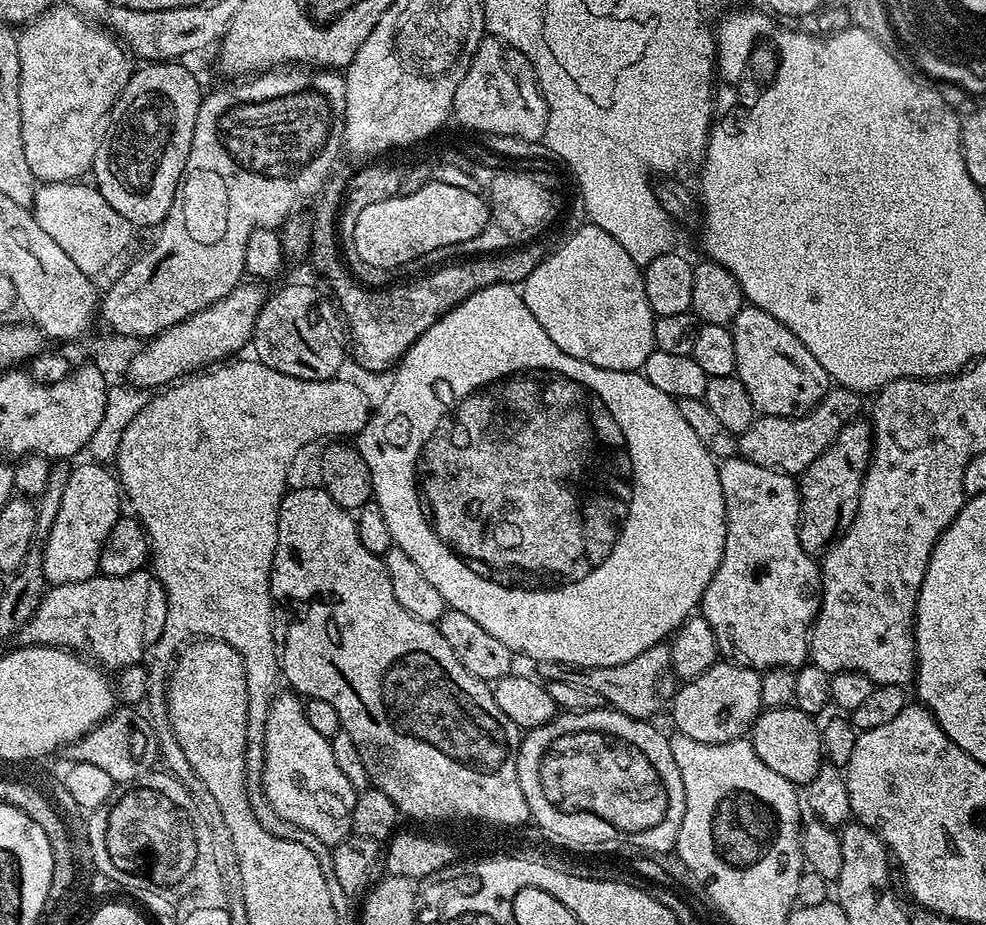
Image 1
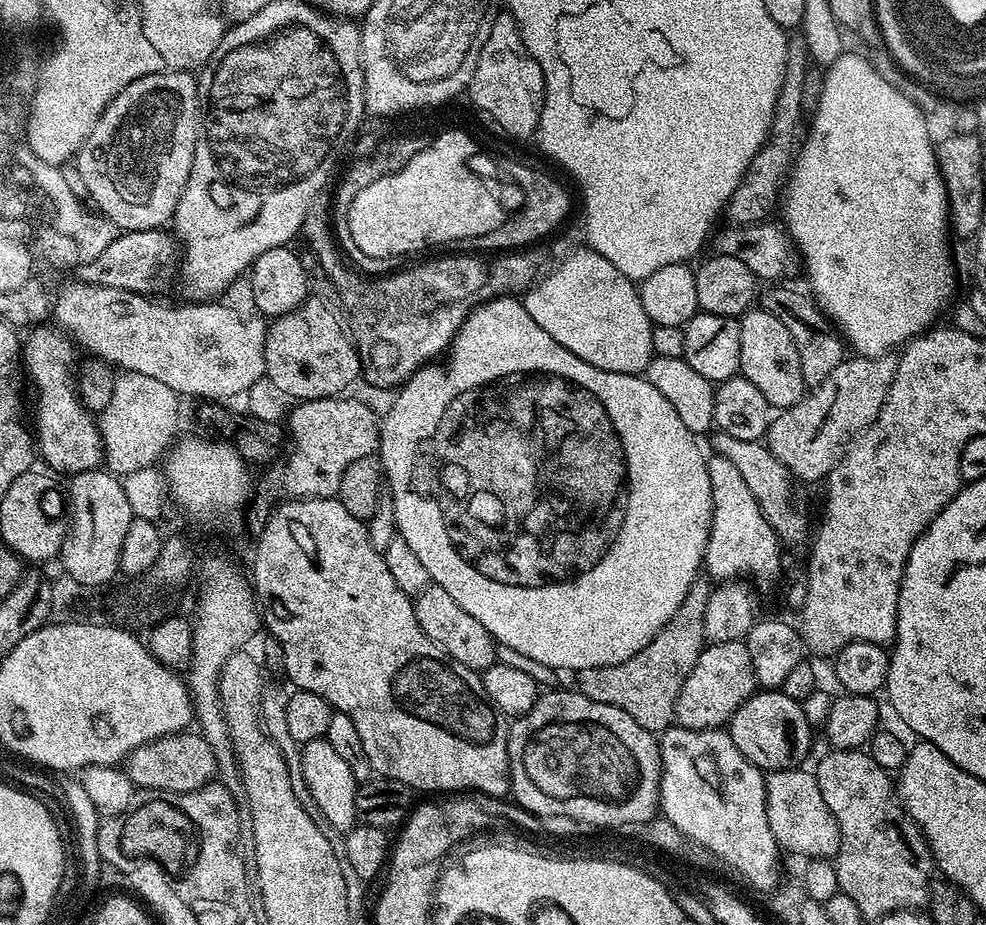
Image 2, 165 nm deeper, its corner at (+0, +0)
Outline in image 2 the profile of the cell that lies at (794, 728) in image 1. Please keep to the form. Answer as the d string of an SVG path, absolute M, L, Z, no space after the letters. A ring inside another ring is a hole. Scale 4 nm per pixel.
M757 690L752 693L726 725L728 737L742 750L750 763L761 770L794 768L812 748L813 725L808 724L801 701L790 698L783 690Z

